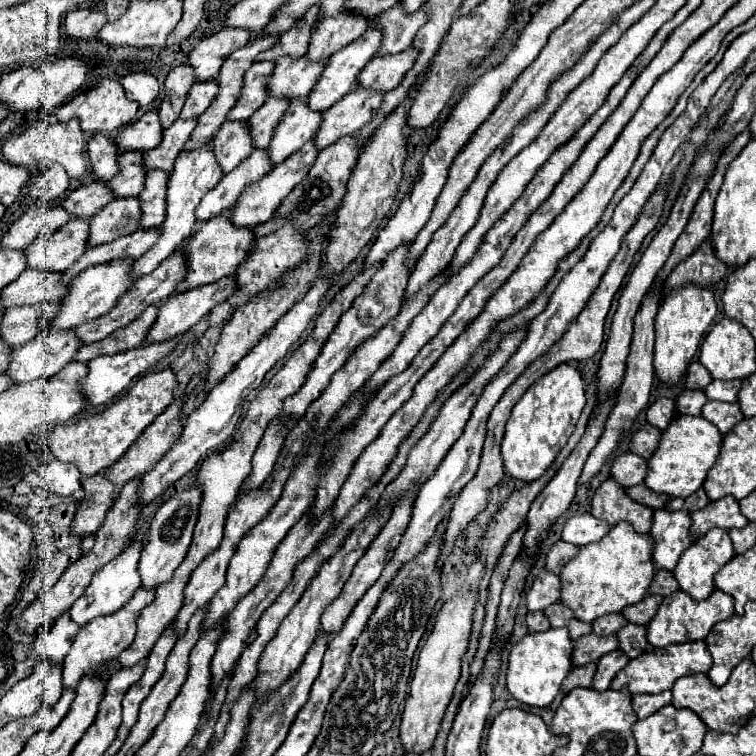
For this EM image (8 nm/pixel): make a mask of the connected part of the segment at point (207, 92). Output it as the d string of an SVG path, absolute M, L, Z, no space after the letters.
M209 81L209 83L195 83L189 93L187 93L187 99L185 99L185 105L181 109L181 119L195 119L199 117L207 107L209 103L215 99L217 95L217 83L215 81Z

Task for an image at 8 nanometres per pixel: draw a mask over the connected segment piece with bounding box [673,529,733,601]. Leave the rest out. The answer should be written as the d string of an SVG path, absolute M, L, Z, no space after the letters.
M711 529L683 551L673 575L687 595L695 601L713 593L715 573L733 557L733 543L725 529Z

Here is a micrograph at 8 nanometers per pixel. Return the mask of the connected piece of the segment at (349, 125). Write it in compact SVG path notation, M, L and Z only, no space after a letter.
M361 87L345 95L339 103L321 115L321 125L313 135L315 145L319 149L325 149L345 135L355 135L365 123L375 117L381 101L383 93Z

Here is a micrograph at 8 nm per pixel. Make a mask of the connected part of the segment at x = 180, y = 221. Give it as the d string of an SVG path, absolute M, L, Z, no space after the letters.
M203 145L201 149L197 151L191 151L191 153L181 153L179 159L175 161L175 167L169 175L169 181L167 181L167 215L165 215L165 221L161 225L161 235L157 239L157 243L153 243L153 247L133 263L133 277L139 279L143 275L149 275L153 269L159 267L159 263L163 259L167 259L175 247L179 247L193 231L193 225L195 225L195 209L197 205L201 203L203 195L207 191L211 191L219 181L221 181L223 173L221 173L221 167L213 155L213 147L211 145Z

